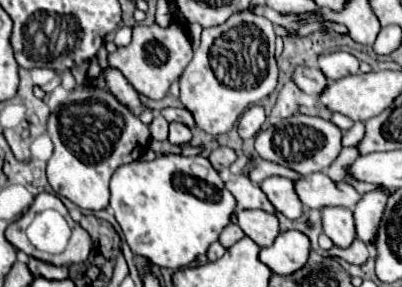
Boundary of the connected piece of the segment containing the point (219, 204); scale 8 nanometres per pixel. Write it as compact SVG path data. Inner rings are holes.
M162 154L150 162L134 160L120 166L110 180L110 208L124 232L124 238L134 254L146 258L150 264L160 268L178 270L190 266L196 256L206 254L208 246L218 240L220 232L230 224L236 200L226 190L220 174L214 170L204 156L182 156L182 154Z

